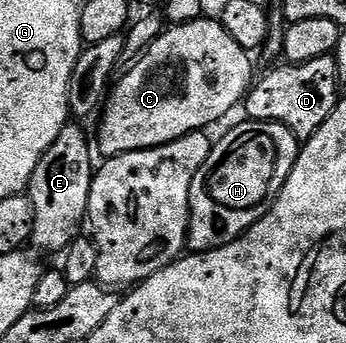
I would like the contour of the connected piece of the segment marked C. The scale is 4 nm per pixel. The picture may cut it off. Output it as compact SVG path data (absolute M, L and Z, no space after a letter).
M202 18L199 20L192 20L186 24L174 24L166 27L165 31L161 33L161 37L145 51L143 58L139 58L137 65L133 67L130 72L124 73L124 75L120 77L121 81L118 79L116 83L112 85L111 91L107 97L107 103L103 109L103 115L99 120L99 125L101 124L101 133L98 134L97 140L95 136L95 144L99 152L99 147L101 147L102 157L122 156L128 152L143 150L144 148L158 148L161 144L170 144L192 132L200 132L208 129L208 124L213 124L216 120L223 119L236 104L238 107L238 105L244 101L255 80L255 75L253 76L253 64L249 60L252 60L250 53L245 52L243 46L239 46L239 42L235 42L235 38L231 38L231 34L227 34L227 30L216 19L208 20L208 18Z

